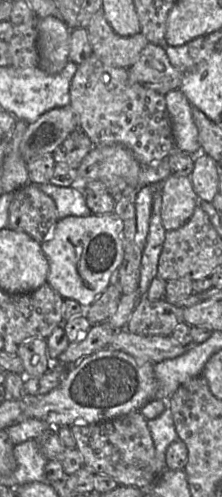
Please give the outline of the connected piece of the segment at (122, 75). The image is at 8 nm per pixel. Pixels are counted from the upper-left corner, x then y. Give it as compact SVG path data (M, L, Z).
M94 53L77 67L70 84L69 105L93 146L123 145L141 165L156 163L174 149L165 96L131 82L126 68L107 66Z

